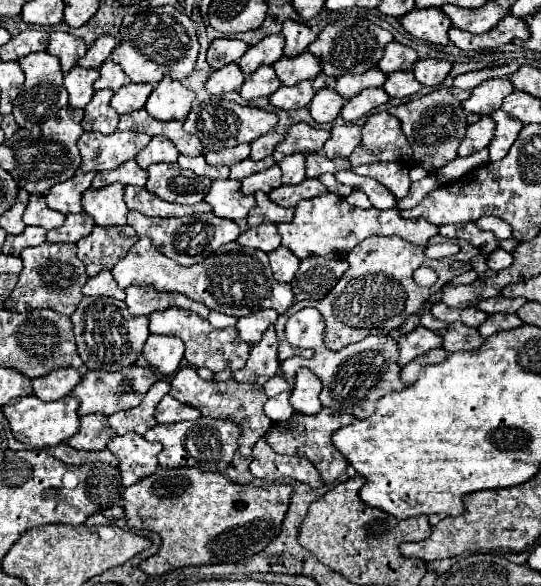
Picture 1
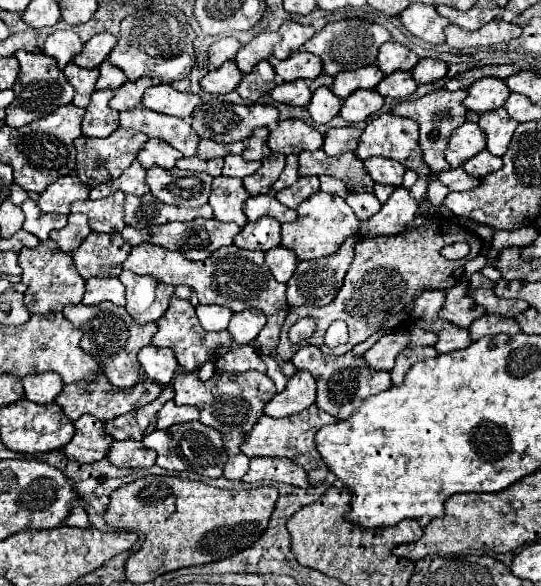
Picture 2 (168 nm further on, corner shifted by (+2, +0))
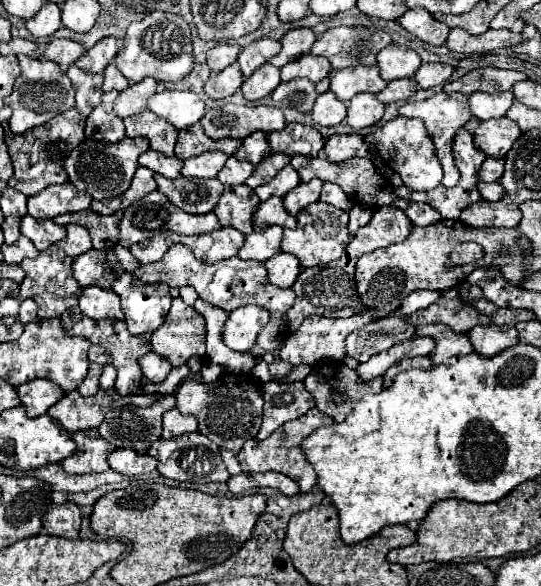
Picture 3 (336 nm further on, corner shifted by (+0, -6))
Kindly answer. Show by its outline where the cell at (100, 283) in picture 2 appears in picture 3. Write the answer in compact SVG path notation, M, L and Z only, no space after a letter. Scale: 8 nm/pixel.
M86 287L82 291L80 311L90 319L124 319L118 295L102 287Z

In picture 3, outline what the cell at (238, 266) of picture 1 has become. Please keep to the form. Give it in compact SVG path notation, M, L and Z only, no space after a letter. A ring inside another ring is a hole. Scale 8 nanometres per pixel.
M172 245L160 261L150 263L150 265L140 263L140 267L136 267L132 271L132 275L136 279L140 279L142 283L166 283L168 287L178 287L178 289L184 285L190 285L196 289L198 297L204 303L210 303L224 311L234 311L236 307L242 307L242 305L260 305L270 313L272 323L258 334L257 347L262 351L276 353L278 347L284 343L284 317L286 317L286 311L290 309L290 305L294 303L296 295L292 289L280 289L280 287L270 285L264 263L230 257L230 259L218 261L214 265L204 265L190 253L188 247ZM278 319L282 325L274 325L274 323L278 323Z

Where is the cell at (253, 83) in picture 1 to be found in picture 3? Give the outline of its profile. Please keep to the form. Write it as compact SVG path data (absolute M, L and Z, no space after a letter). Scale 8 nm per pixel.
M264 63L248 79L244 79L240 89L246 101L258 101L268 97L278 85L280 85L280 69L270 63Z

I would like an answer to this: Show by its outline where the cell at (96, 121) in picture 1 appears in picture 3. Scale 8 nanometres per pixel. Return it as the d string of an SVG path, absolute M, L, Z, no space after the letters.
M118 91L104 93L102 103L88 115L88 119L86 119L86 137L88 139L116 143L124 137L124 123L112 111L116 97L118 97Z

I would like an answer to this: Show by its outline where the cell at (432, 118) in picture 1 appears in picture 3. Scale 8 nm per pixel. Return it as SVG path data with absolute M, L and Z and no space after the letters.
M438 93L430 99L424 99L424 101L412 101L412 103L406 103L398 109L398 113L402 117L418 117L424 121L432 141L434 141L434 147L436 147L436 157L444 169L444 177L442 177L442 187L454 187L460 179L460 173L454 165L454 159L452 159L452 139L456 135L456 131L460 127L464 127L468 123L468 119L472 117L470 113L470 105L468 105L468 97L466 95L460 95L460 93Z

